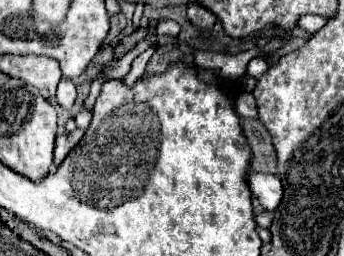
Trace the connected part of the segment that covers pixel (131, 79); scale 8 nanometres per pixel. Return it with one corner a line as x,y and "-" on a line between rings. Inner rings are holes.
148,48
144,54
140,54
140,56
136,56
136,58
134,58
130,72
122,78
122,82
124,82
128,88
132,88
132,86
134,86
134,84
144,76
146,64
148,64
148,60
150,60
150,56
152,56
152,54
154,54
154,52
150,52
150,48

